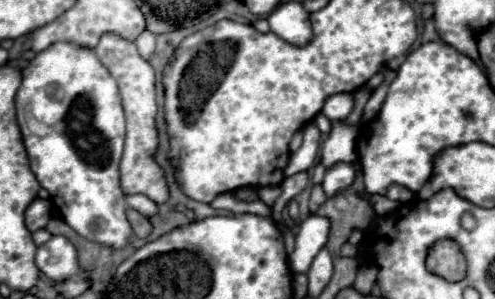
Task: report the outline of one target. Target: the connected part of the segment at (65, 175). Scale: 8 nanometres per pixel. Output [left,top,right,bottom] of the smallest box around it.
[16,42,132,248]

